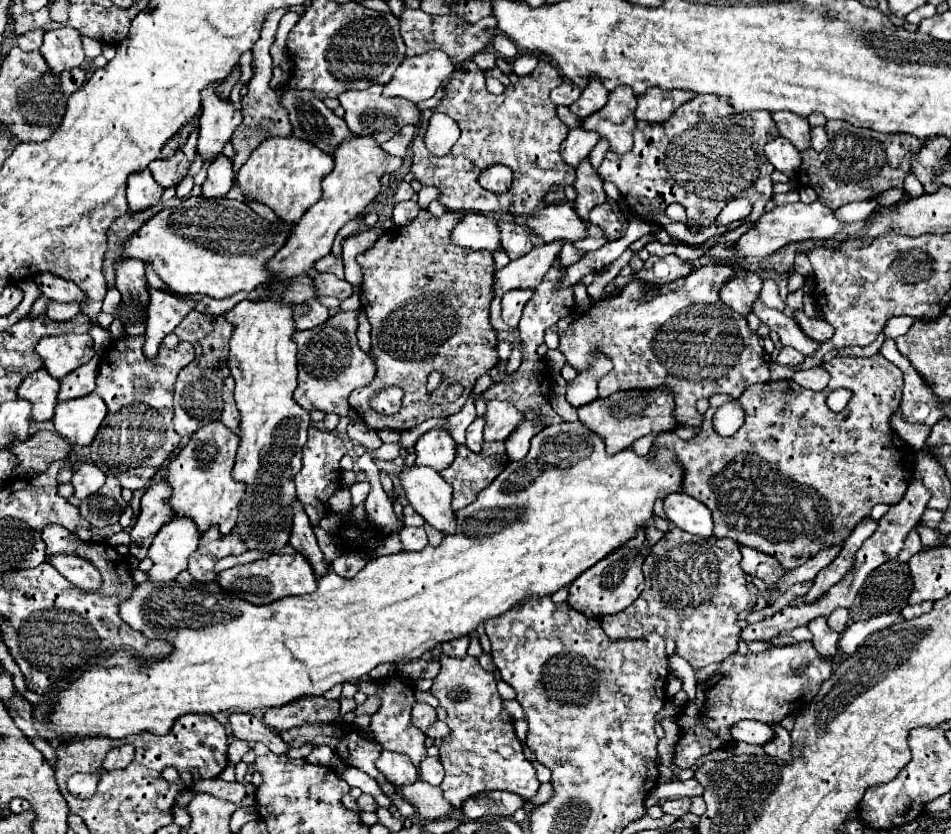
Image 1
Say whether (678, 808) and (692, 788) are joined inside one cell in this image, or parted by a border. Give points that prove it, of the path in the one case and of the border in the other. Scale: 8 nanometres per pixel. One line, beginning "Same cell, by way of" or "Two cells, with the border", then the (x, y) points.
Two cells, with the border (661, 802), (682, 797), (691, 798)

